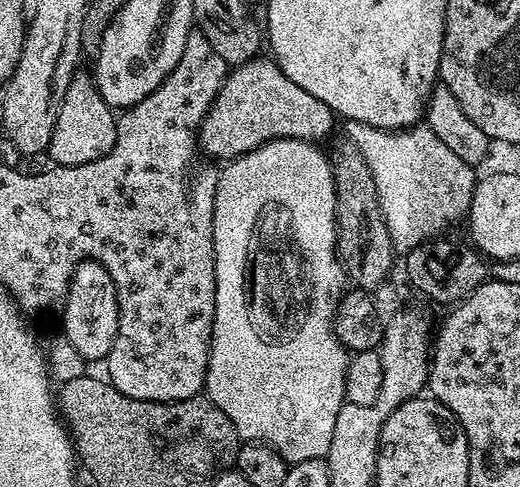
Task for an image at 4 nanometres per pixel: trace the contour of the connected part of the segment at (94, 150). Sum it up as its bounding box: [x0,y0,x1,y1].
[48,73,118,167]

